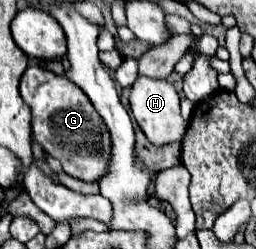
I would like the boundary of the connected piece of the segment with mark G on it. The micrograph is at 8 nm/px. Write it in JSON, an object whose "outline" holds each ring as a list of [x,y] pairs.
{"outline":[[[39,65],[27,67],[19,91],[33,113],[33,141],[37,141],[51,157],[59,159],[67,175],[83,181],[97,181],[97,175],[105,171],[105,159],[109,159],[109,131],[87,95],[67,77],[55,75]]]}

